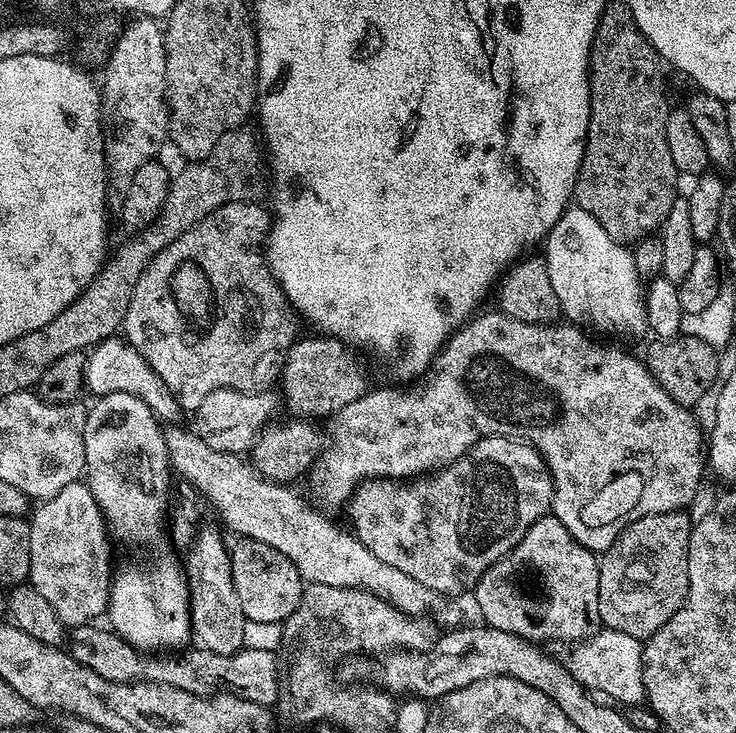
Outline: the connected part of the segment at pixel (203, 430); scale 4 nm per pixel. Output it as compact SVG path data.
M227 388L226 390L214 391L195 411L196 427L194 427L194 432L210 450L215 452L247 453L250 441L255 442L259 439L261 433L273 423L271 420L272 415L276 412L276 404L278 408L278 396L272 390L234 392Z

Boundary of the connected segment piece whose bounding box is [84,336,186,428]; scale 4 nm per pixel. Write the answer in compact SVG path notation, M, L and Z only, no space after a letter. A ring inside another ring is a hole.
M115 336L104 339L89 351L85 359L84 381L87 391L94 393L94 396L98 398L116 392L130 393L142 398L150 406L156 419L165 425L172 424L168 426L179 427L182 425L180 423L183 422L184 416L186 416L180 403L170 393L170 388L158 378L158 374L132 348L132 345L121 337Z

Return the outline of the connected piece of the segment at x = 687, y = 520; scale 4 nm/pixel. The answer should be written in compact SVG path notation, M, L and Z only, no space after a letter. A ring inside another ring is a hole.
M681 510L638 518L624 527L616 541L599 557L598 620L603 627L617 628L622 634L630 634L643 642L681 608L688 597L688 543L694 523L688 514Z

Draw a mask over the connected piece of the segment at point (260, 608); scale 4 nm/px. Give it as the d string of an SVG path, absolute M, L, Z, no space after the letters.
M257 540L235 541L232 548L232 588L236 591L236 600L240 603L241 617L254 622L274 622L283 624L294 614L300 605L300 599L306 587L306 581L300 572L274 546L266 546L266 542Z

